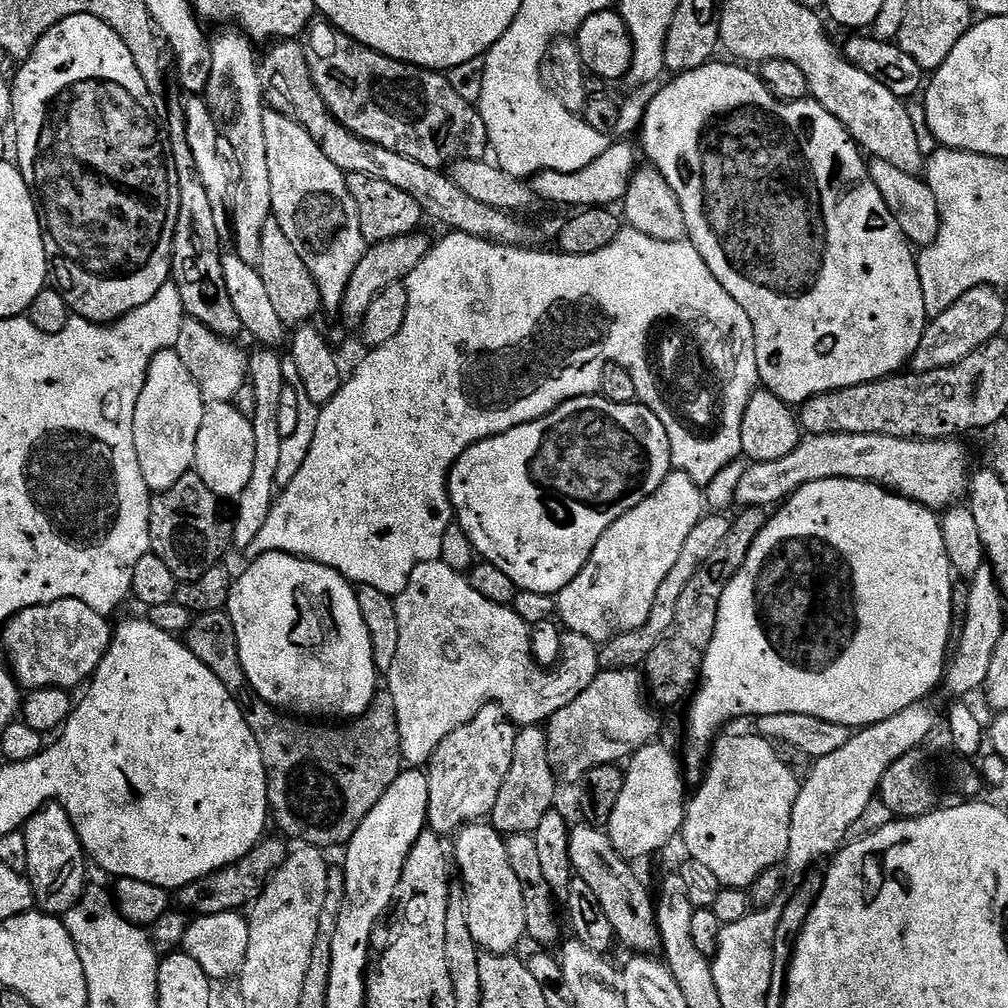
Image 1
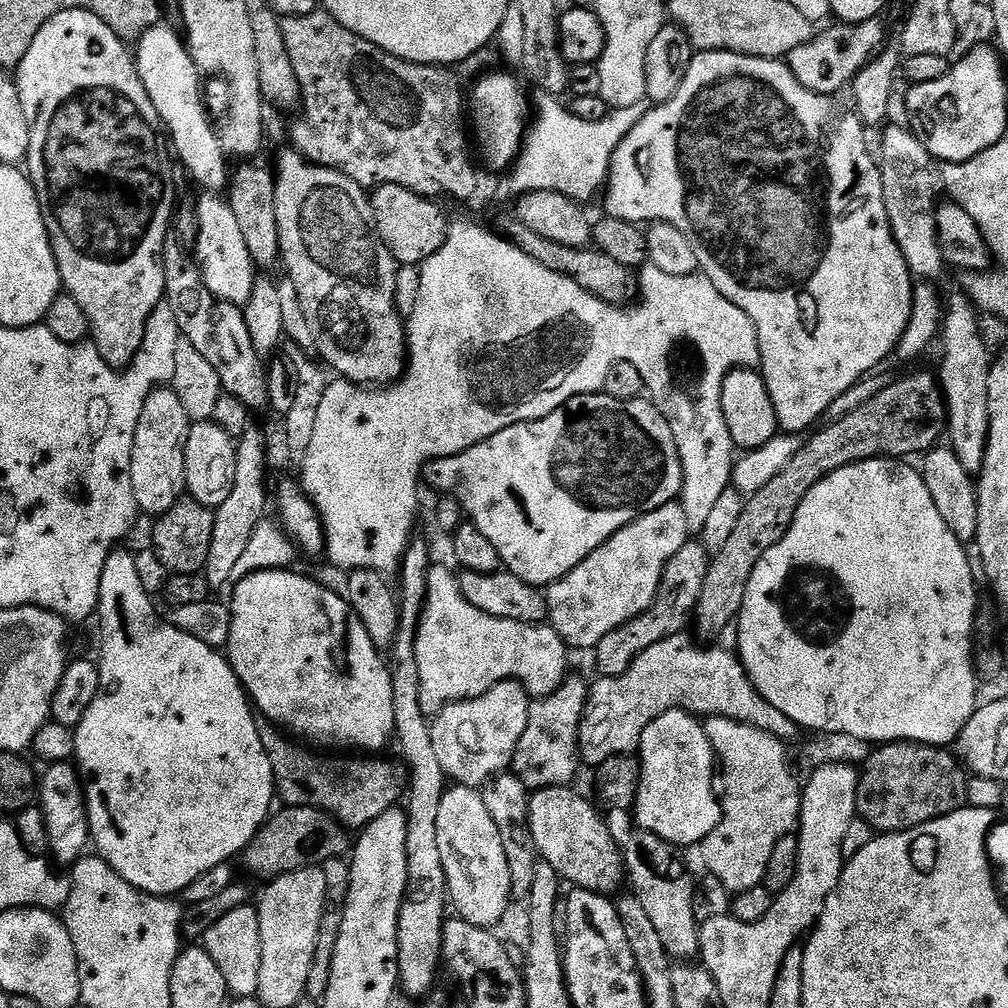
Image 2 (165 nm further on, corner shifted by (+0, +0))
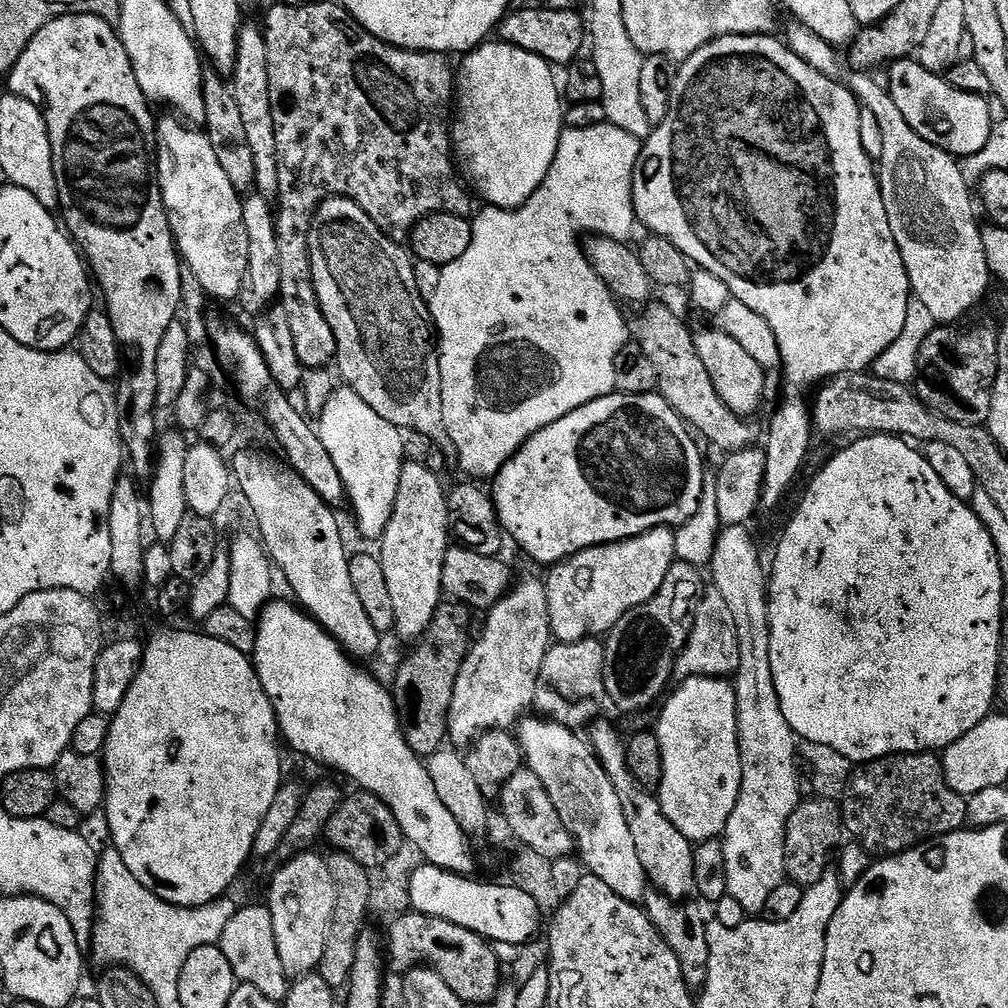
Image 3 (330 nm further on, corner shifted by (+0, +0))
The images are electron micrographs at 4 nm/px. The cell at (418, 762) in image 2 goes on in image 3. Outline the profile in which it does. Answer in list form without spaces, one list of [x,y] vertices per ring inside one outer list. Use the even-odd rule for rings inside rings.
[[[405,461],[390,522],[378,541],[378,557],[396,619],[394,632],[404,642],[415,642],[424,635],[442,603],[442,562],[450,547],[450,531],[448,498],[440,479],[425,463]]]

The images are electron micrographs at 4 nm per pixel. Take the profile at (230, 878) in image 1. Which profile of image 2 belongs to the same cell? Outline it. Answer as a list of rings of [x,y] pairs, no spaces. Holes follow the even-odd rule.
[[[287,806],[281,809],[281,812],[276,810],[269,815],[260,833],[248,843],[243,860],[244,868],[250,875],[261,876],[264,882],[271,882],[288,872],[322,866],[327,860],[339,860],[349,855],[354,844],[349,829],[327,812],[317,808]]]

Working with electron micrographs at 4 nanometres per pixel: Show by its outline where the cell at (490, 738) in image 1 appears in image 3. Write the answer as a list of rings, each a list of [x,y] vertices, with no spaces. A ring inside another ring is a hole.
[[[524,580],[519,584],[520,581],[511,590],[505,592],[497,604],[487,609],[485,616],[488,617],[484,620],[480,641],[477,644],[475,641],[469,647],[468,656],[458,670],[448,711],[447,739],[453,745],[468,746],[482,732],[511,729],[521,716],[529,711],[527,708],[533,707],[532,699],[536,693],[542,658],[546,658],[554,637],[552,627],[548,625],[548,589],[545,581]]]

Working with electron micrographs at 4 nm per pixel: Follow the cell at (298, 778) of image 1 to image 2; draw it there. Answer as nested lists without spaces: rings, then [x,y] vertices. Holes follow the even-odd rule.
[[[257,719],[256,725],[258,738],[262,738],[262,746],[270,758],[276,779],[276,796],[284,799],[283,803],[287,807],[317,808],[327,812],[349,830],[363,830],[367,824],[374,822],[374,818],[386,814],[401,803],[406,792],[406,776],[390,761],[380,760],[384,758],[327,760],[324,756],[315,756],[314,753],[299,748],[304,746],[285,735],[270,720]]]

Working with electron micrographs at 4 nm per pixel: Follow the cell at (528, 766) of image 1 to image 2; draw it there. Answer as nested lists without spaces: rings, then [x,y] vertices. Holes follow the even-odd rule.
[[[572,674],[558,690],[529,703],[526,730],[510,765],[511,775],[520,777],[525,789],[562,788],[573,783],[580,755],[580,723],[586,710],[589,687],[589,681]]]

